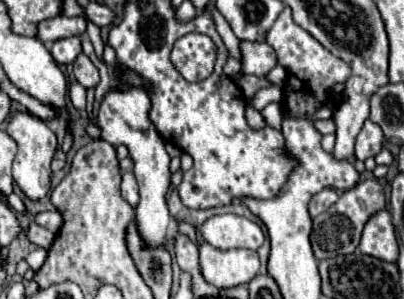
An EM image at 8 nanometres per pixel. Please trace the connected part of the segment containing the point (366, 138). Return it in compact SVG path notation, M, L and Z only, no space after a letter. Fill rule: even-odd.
M368 119L356 137L356 159L366 161L368 157L376 157L382 149L382 143L384 143L384 135L380 127L376 127L376 123Z

